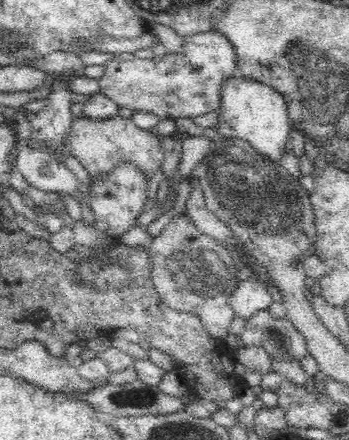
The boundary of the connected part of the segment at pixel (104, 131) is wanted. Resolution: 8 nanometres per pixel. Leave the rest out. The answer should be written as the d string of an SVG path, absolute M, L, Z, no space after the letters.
M83 114L75 117L72 132L66 141L65 151L76 158L88 171L92 179L104 179L114 168L123 163L134 164L146 176L146 183L161 169L164 161L161 136L154 136L148 129L137 127L132 118L117 115L93 121Z

